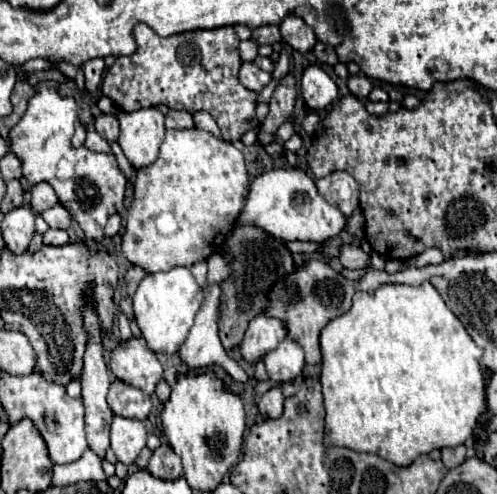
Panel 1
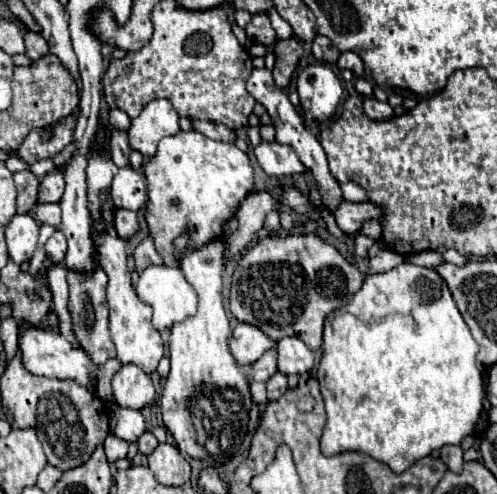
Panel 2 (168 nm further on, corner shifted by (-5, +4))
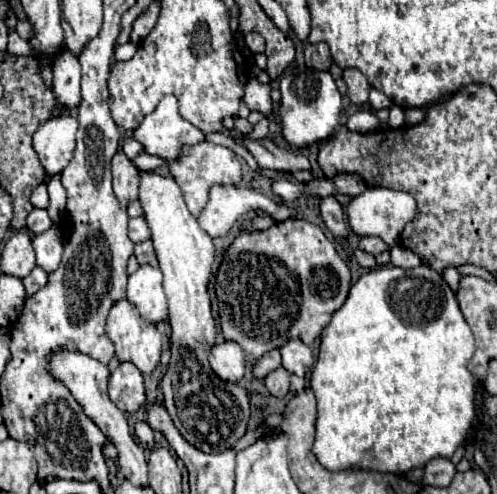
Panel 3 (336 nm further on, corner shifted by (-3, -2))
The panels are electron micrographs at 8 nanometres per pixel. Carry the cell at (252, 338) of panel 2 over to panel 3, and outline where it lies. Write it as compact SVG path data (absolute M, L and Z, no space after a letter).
M223 341L211 349L209 363L223 381L237 383L245 373L245 351L233 341Z

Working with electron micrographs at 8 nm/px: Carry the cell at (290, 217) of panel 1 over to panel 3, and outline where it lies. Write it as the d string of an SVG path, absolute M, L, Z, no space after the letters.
M369 187L365 193L353 197L353 203L349 203L347 207L347 219L349 219L349 227L353 229L353 233L357 233L359 237L365 237L365 235L381 237L389 247L397 245L397 239L403 227L411 219L415 219L417 213L419 213L417 203L411 195L407 195L405 191L395 191L387 187Z

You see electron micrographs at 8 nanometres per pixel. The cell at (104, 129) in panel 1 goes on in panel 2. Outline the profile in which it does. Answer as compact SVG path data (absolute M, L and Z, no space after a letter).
M111 129L109 131L109 151L111 151L111 157L113 157L117 167L129 165L127 155L129 155L131 147L129 147L125 131L119 131L119 129Z

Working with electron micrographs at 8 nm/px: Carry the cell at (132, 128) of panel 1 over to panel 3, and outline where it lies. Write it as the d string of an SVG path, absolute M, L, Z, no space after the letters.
M165 95L157 109L149 113L135 129L135 139L145 147L149 155L159 155L167 161L175 161L185 145L203 143L207 133L199 131L179 115L175 95Z

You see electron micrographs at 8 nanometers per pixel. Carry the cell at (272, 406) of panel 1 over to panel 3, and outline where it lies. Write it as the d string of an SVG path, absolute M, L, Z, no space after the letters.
M277 367L265 377L265 387L275 397L285 397L289 391L289 371L283 367Z

